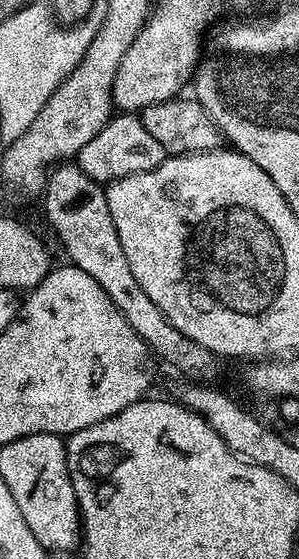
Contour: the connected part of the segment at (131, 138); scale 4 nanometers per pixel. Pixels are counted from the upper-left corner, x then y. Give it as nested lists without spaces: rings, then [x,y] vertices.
[[[119,113],[103,126],[101,133],[97,133],[89,145],[79,151],[77,166],[93,181],[110,185],[118,179],[157,169],[164,158],[161,144],[145,130],[142,118],[135,113]]]

